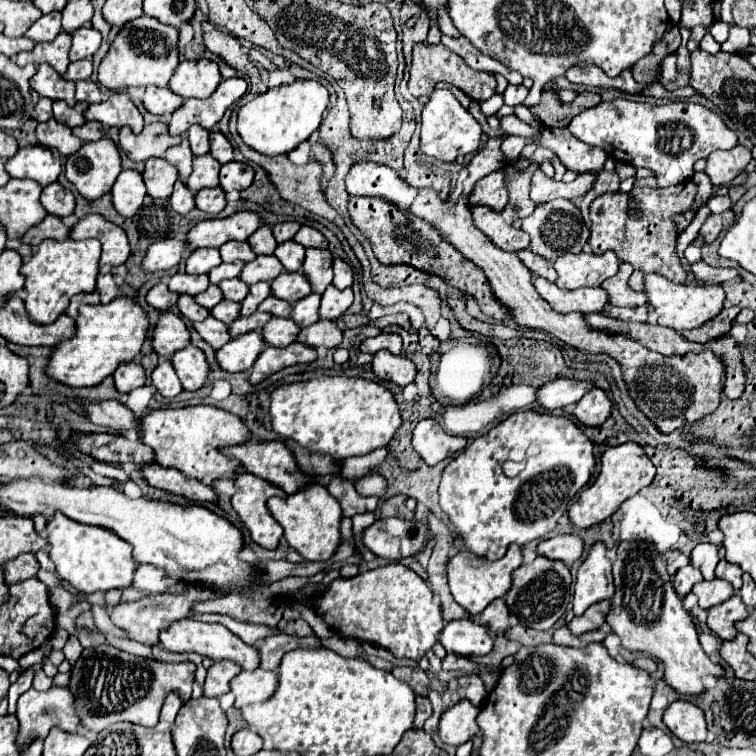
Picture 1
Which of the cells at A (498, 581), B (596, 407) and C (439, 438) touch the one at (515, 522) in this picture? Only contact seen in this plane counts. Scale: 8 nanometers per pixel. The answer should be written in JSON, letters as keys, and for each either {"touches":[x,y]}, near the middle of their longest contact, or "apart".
{"A":{"touches":[492,560]},"B":{"touches":[575,419]},"C":{"touches":[462,449]}}

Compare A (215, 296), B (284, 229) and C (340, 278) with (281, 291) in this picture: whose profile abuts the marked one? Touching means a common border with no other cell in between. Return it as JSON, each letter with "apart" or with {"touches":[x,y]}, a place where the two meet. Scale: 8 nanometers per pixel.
{"A":"apart","B":"apart","C":"apart"}

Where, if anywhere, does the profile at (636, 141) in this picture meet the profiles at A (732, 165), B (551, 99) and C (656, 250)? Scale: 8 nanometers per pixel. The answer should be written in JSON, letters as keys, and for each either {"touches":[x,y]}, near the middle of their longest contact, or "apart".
{"A":{"touches":[721,149]},"B":{"touches":[582,110]},"C":{"touches":[675,184]}}

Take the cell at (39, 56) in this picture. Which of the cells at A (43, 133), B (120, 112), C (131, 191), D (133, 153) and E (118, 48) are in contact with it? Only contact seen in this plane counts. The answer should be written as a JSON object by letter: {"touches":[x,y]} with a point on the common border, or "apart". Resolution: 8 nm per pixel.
{"A":"apart","B":"apart","C":"apart","D":"apart","E":"apart"}

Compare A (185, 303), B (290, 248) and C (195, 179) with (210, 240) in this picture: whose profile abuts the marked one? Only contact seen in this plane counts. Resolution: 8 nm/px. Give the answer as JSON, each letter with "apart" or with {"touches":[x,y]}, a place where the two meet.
{"A":"apart","B":"apart","C":"apart"}

